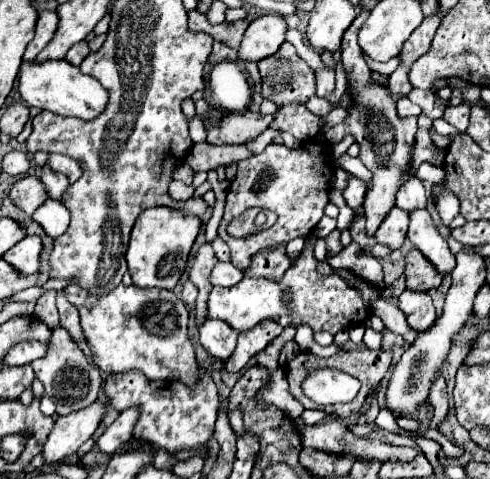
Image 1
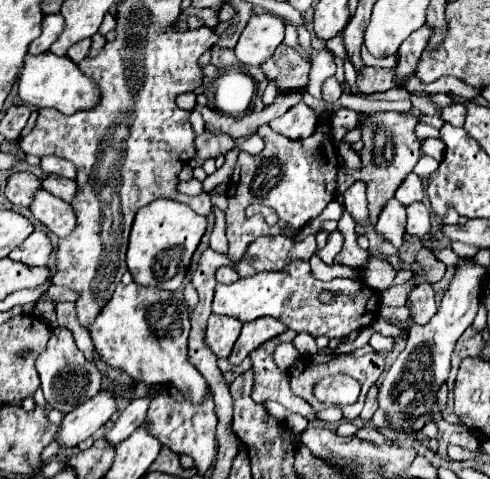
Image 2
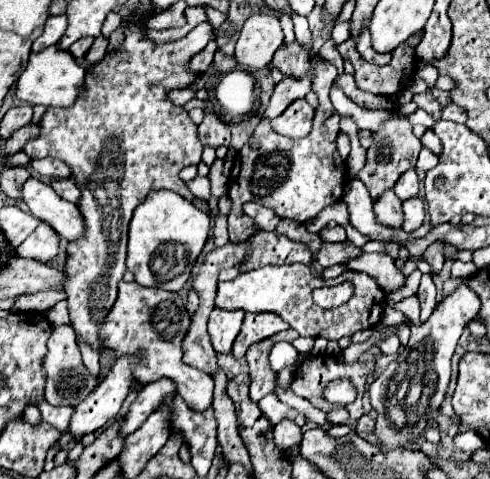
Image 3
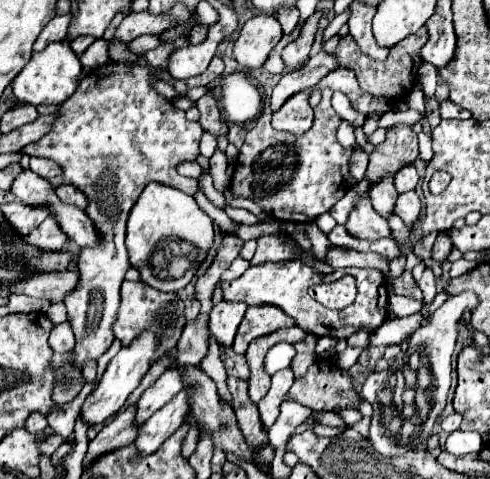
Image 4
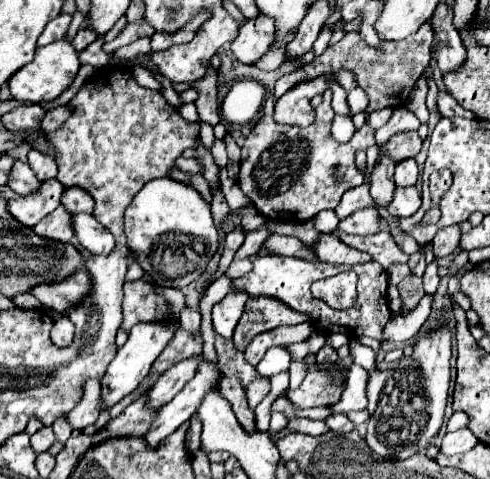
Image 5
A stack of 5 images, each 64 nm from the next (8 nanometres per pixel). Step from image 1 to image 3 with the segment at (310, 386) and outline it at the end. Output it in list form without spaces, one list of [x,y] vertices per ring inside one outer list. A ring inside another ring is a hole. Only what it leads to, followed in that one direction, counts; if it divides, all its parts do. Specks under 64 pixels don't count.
[[[347,378],[333,380],[332,384],[328,384],[326,392],[324,392],[326,400],[330,402],[340,402],[340,404],[348,404],[354,402],[356,398],[356,390],[352,388],[352,382]]]

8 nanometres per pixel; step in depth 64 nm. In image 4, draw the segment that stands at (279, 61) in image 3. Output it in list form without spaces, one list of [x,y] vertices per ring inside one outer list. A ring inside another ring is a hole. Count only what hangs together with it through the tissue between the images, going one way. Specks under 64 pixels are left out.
[[[314,12],[302,26],[302,32],[300,36],[290,42],[284,50],[282,50],[282,58],[284,58],[284,64],[286,66],[298,66],[300,62],[304,62],[308,58],[308,52],[312,48],[312,42],[314,42],[314,36],[316,36],[316,30],[318,30],[318,20],[322,18],[320,12]]]

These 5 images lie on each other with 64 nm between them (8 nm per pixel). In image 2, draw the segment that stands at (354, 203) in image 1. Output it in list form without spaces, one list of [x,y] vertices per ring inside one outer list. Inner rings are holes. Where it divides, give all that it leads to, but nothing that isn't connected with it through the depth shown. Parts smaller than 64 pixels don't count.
[[[358,180],[344,192],[344,208],[346,212],[350,212],[356,224],[368,224],[368,200],[364,182]]]

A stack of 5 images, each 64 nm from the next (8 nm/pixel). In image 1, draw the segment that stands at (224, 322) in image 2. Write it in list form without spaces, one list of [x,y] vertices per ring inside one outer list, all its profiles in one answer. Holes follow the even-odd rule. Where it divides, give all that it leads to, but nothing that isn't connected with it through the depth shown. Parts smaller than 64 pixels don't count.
[[[206,320],[200,328],[200,344],[218,360],[226,360],[236,348],[238,332],[232,332],[222,320]]]

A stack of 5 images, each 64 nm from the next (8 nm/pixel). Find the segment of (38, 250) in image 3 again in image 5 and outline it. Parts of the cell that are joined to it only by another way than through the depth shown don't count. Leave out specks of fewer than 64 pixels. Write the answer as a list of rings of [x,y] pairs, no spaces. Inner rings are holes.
[[[60,204],[60,208],[56,208],[56,210],[50,212],[48,216],[44,216],[44,220],[40,220],[40,222],[34,226],[34,232],[36,232],[38,236],[46,236],[46,238],[52,238],[52,240],[68,242],[68,240],[74,236],[70,210]]]

